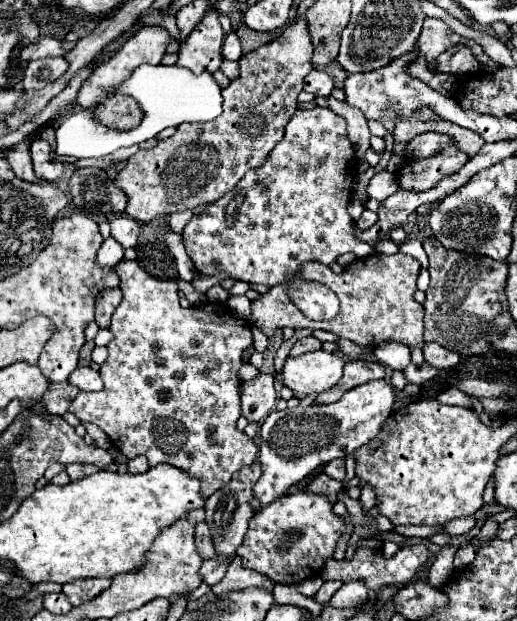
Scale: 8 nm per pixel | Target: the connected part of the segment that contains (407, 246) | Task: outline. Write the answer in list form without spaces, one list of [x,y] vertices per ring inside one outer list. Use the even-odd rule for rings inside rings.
[[[412,238],[412,240],[406,240],[406,242],[398,244],[398,250],[400,250],[402,254],[406,254],[406,256],[416,258],[424,268],[428,266],[428,256],[426,256],[426,252],[424,252],[420,240],[414,240],[414,238]]]

